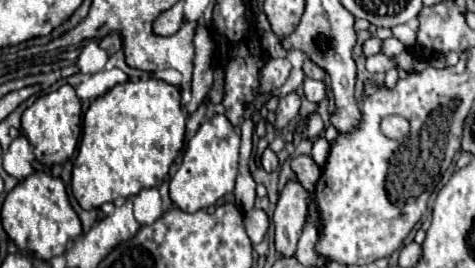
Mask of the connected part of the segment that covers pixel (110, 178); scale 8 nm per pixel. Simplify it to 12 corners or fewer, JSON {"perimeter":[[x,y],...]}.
{"perimeter":[[157,78],[91,102],[73,164],[83,210],[165,180],[181,94]]}

